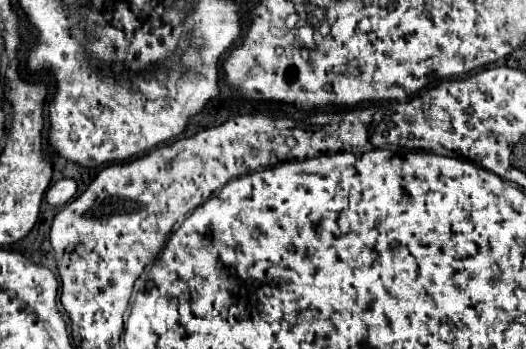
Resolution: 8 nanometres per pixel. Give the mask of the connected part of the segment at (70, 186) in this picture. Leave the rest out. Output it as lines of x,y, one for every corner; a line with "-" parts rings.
61,179
49,187
49,191
45,193
45,201
51,207
63,207
73,199
75,191
77,191
77,183
73,179

